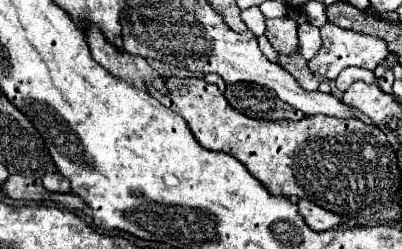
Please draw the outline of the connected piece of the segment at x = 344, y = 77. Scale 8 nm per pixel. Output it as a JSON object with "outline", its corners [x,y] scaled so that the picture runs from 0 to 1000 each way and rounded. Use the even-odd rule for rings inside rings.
{"outline":[[[861,273],[861,281],[851,281],[846,305],[831,321],[831,337],[836,337],[841,361],[856,369],[856,361],[861,361],[876,329],[886,329],[886,321],[905,321],[905,329],[925,329],[925,337],[935,337],[935,305],[930,305],[930,289],[905,281],[905,273]]]}

